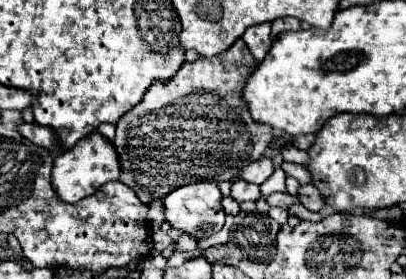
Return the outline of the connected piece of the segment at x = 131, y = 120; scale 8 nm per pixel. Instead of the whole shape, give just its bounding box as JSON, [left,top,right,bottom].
[113,40,271,204]

